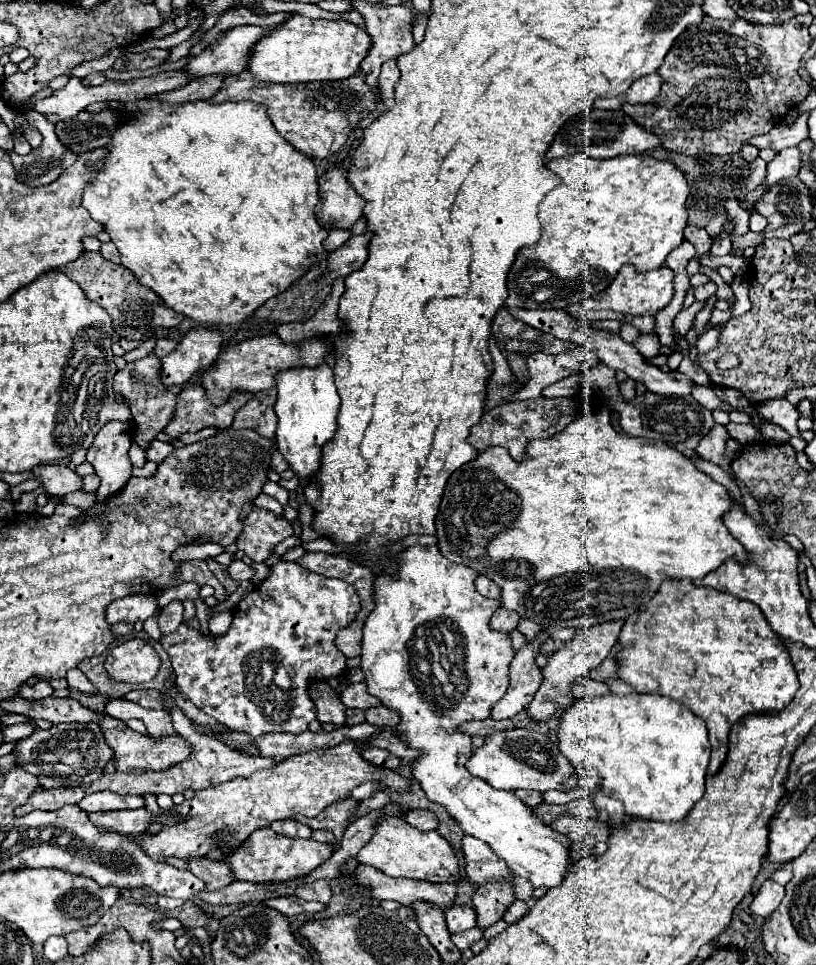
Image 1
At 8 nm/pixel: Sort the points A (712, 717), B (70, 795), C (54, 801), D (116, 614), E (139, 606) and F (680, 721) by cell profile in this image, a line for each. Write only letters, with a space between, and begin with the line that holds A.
A
B C
D E
F

